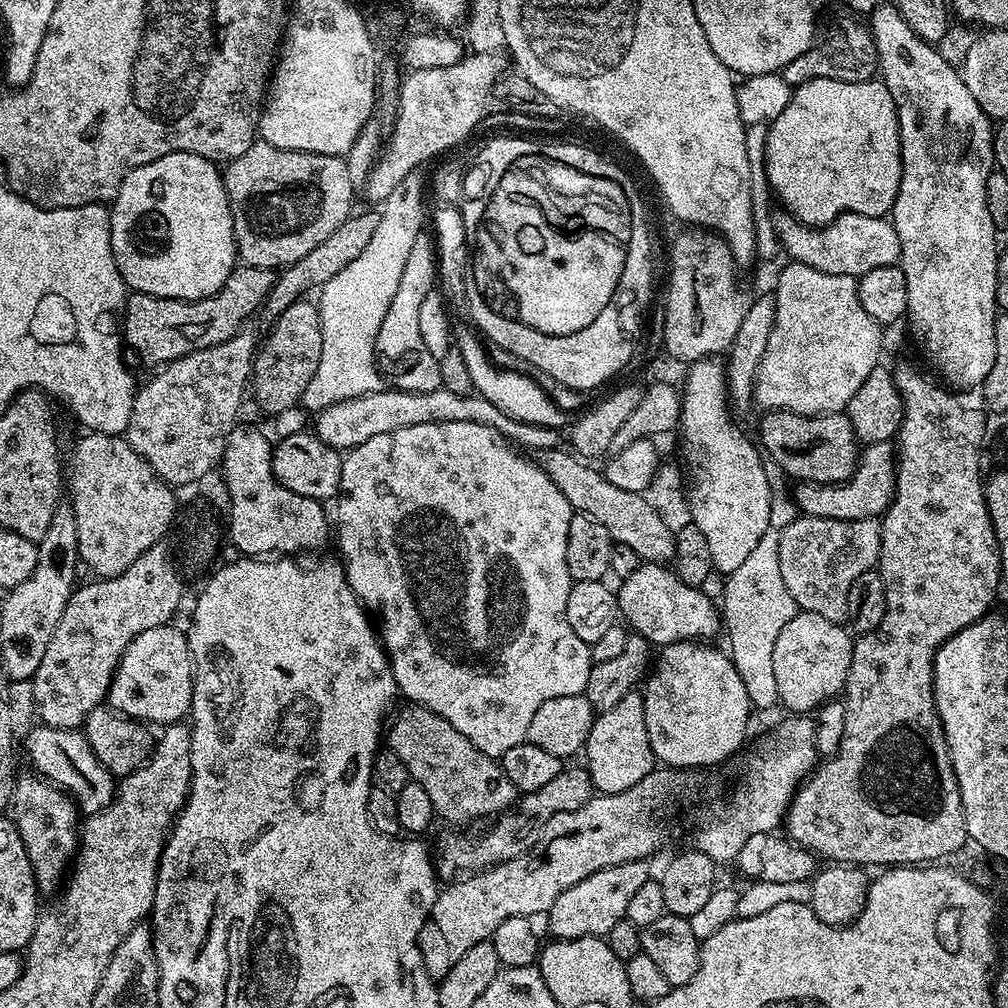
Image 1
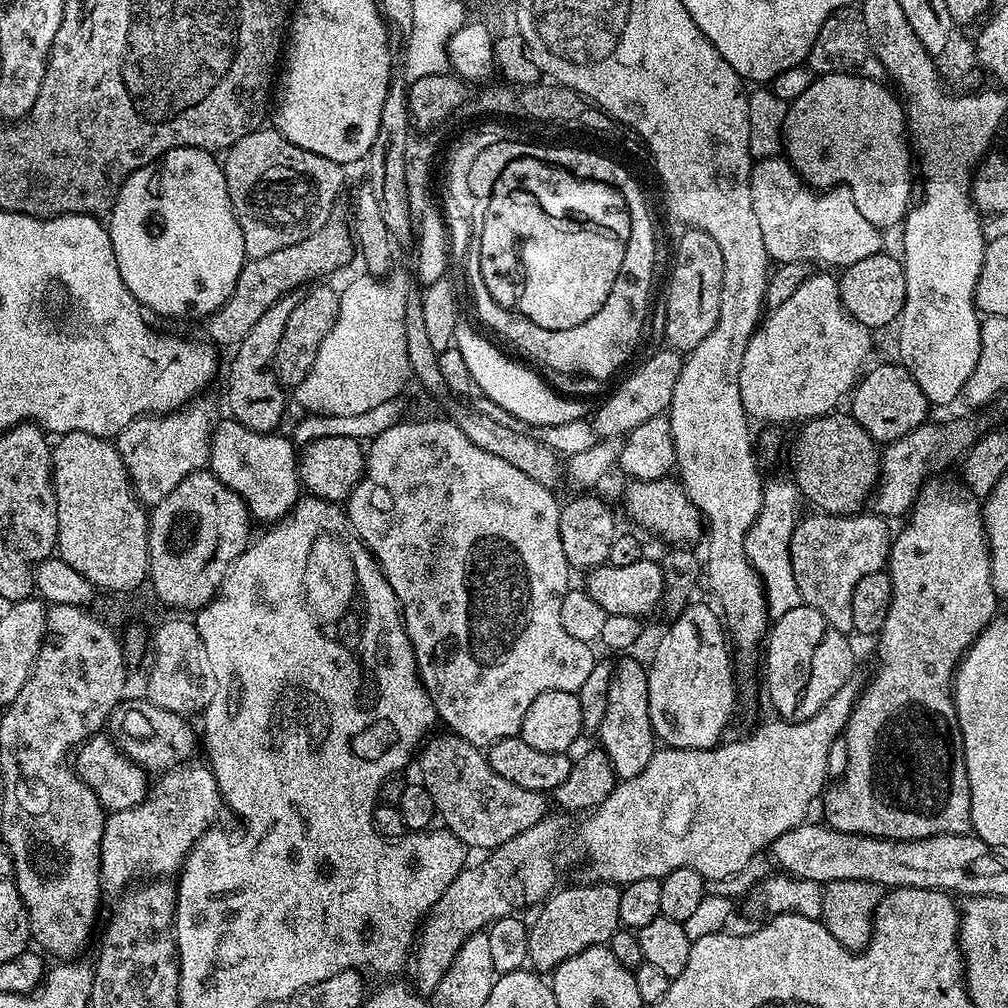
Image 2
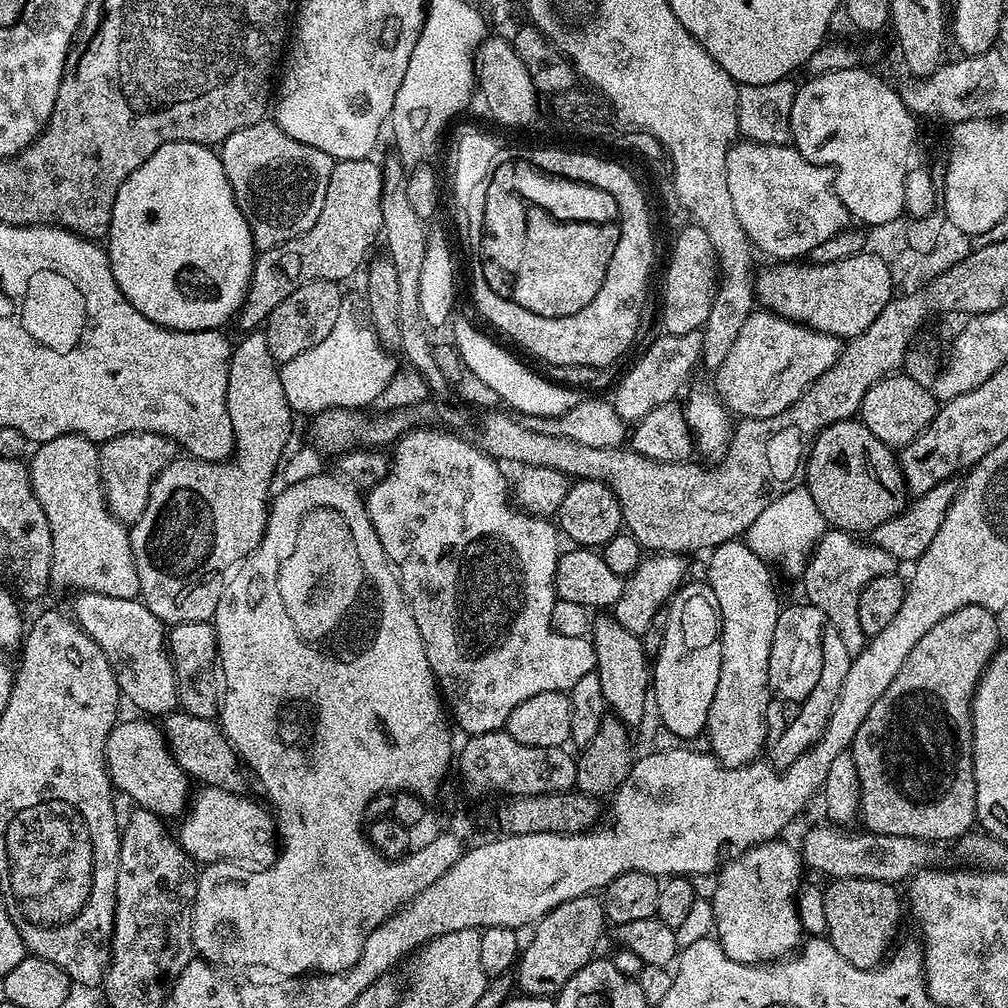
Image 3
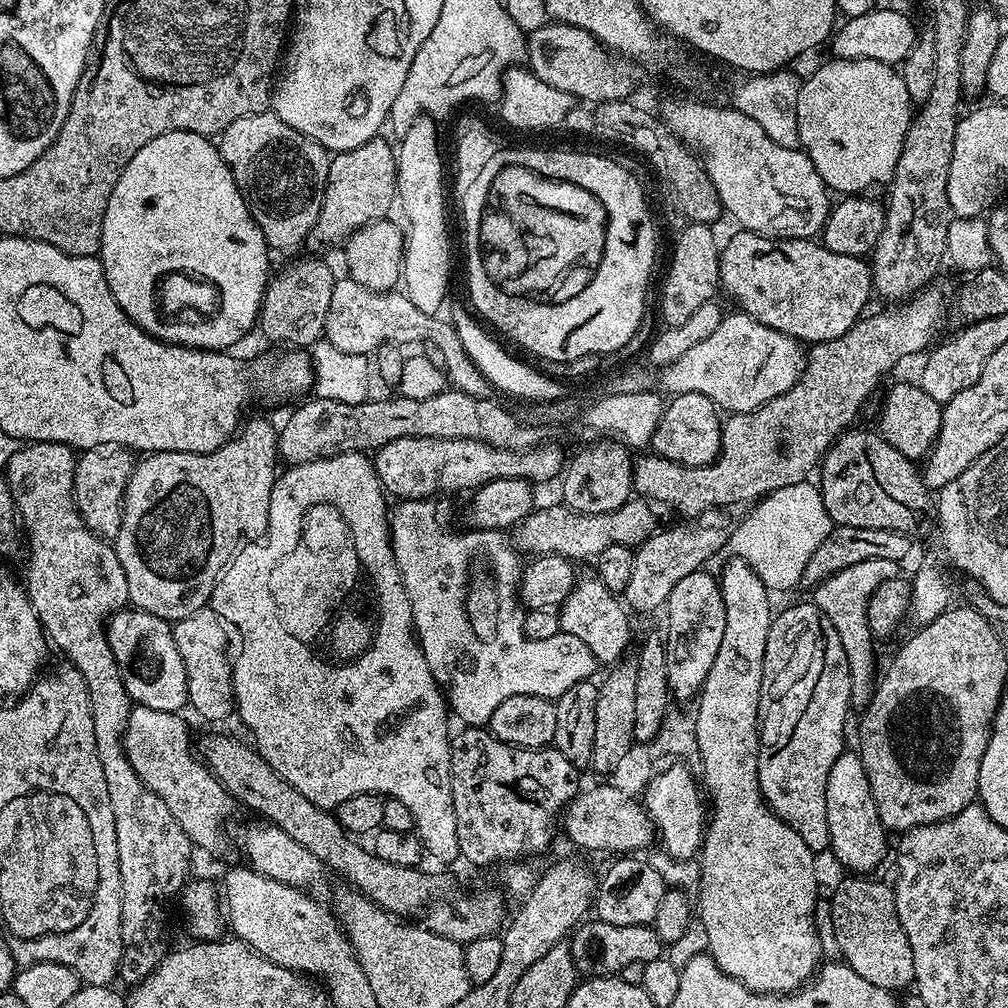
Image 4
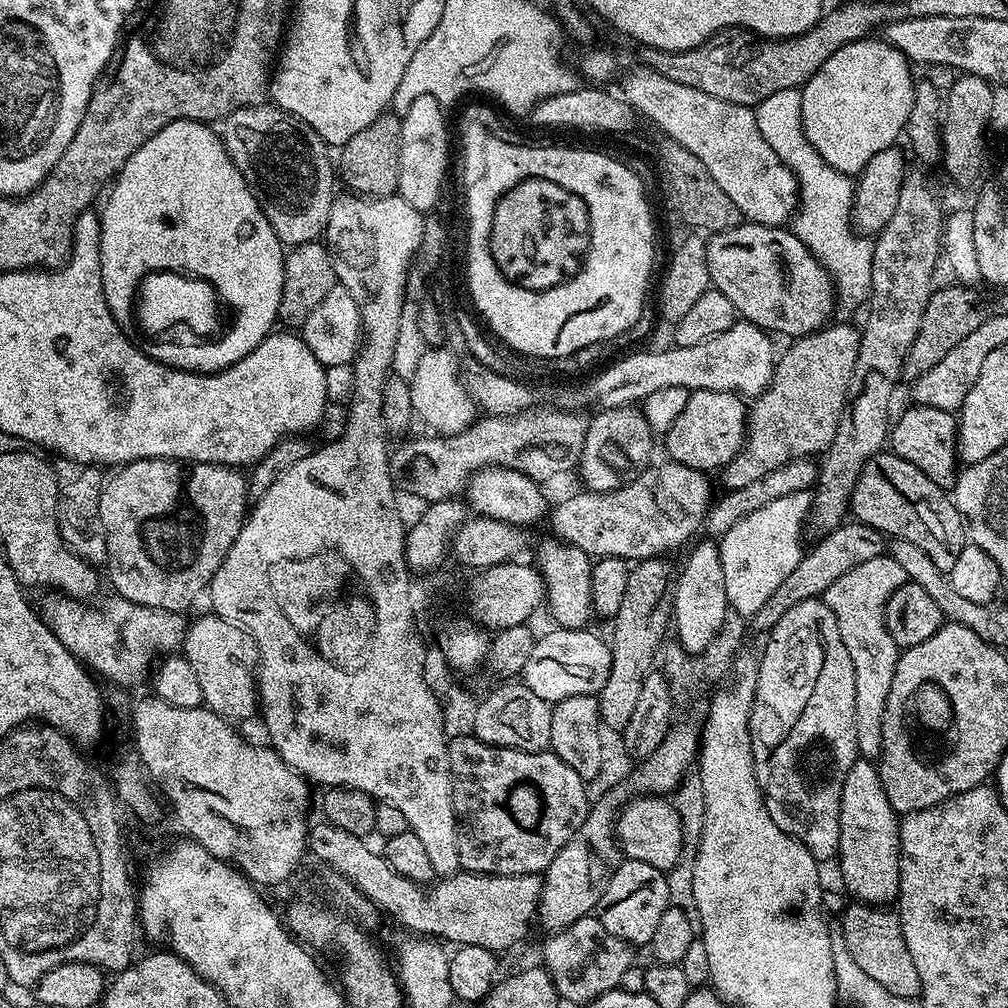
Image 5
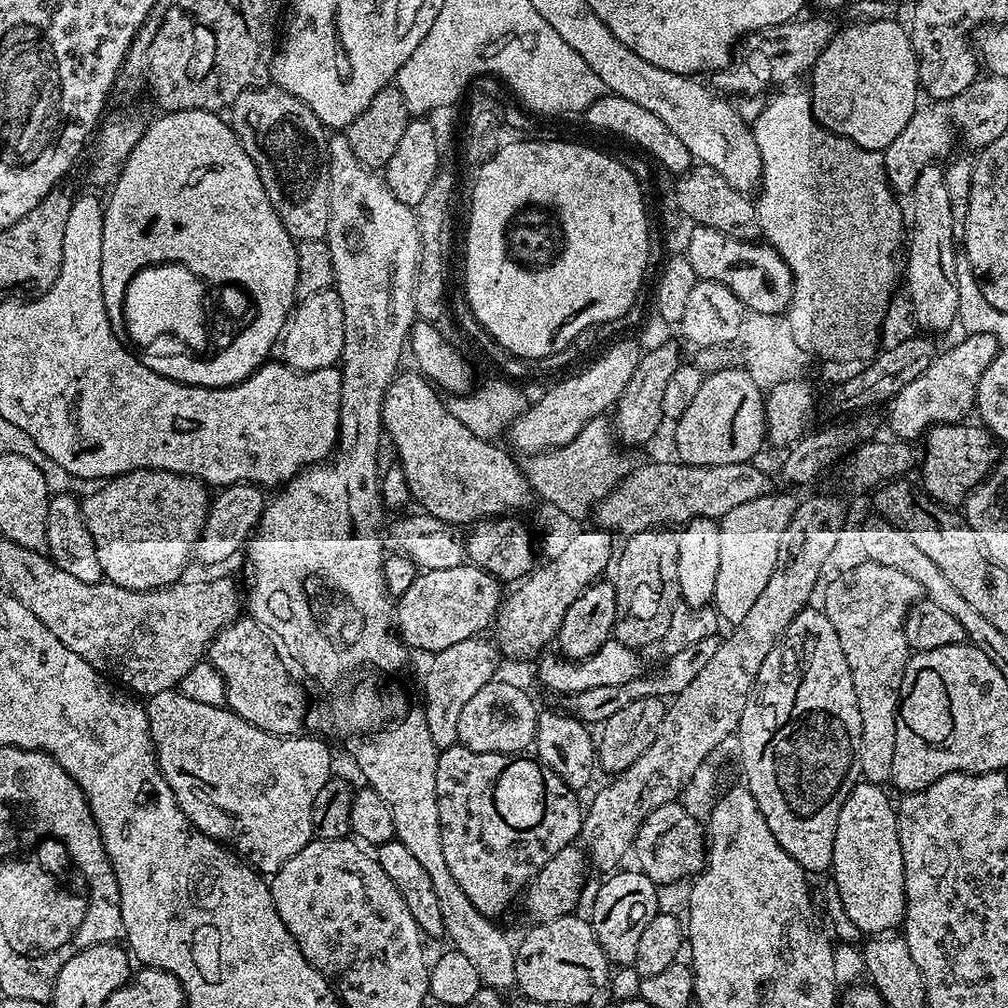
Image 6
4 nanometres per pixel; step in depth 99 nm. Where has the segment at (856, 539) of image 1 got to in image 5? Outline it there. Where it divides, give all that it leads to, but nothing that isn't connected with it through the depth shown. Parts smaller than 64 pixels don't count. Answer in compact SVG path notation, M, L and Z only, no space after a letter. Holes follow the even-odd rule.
M883 554L854 566L822 595L824 605L838 622L838 634L842 634L850 662L854 662L856 751L868 761L875 761L882 750L882 714L886 710L890 682L894 682L894 670L901 653L888 633L884 611L890 594L906 583L909 583L906 570L902 570L902 565L894 562L890 554Z

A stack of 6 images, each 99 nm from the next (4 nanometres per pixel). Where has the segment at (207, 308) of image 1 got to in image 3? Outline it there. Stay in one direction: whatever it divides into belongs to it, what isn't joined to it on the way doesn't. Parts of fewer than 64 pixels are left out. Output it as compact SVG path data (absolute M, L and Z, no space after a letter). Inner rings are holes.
M375 159L366 160L338 160L333 163L330 183L326 186L326 198L322 201L322 214L318 214L318 222L306 230L298 238L290 238L277 248L271 248L265 252L260 252L252 262L252 277L246 290L246 298L242 302L239 312L234 320L240 323L240 332L247 334L259 329L267 321L268 315L282 302L282 298L287 298L298 290L308 280L334 280L345 282L356 271L361 271L362 265L369 259L368 251L372 248L372 243L377 243L382 232L382 182L384 181L384 170L379 163L375 164Z

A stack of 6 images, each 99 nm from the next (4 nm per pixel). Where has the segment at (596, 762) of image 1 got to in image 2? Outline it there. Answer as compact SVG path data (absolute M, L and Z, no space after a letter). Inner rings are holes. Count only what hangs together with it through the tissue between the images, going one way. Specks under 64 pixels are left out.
M624 660L613 667L610 694L606 702L606 715L598 733L599 747L610 758L614 774L620 780L629 780L646 770L646 762L658 750L658 741L650 722L650 690L648 670L636 660Z

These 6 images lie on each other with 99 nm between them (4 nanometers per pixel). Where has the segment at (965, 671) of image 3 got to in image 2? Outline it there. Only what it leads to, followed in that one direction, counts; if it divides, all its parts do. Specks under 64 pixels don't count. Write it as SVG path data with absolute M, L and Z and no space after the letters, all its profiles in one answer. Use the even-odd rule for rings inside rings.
M933 479L933 480L932 480L932 481L931 481L931 482L928 482L928 483L925 483L925 485L924 485L924 487L923 487L923 488L921 488L921 489L920 489L920 493L919 493L919 494L918 494L918 495L917 495L917 496L916 496L916 501L915 501L915 502L913 502L913 504L912 504L912 507L911 507L911 509L910 509L910 511L909 511L909 512L908 512L908 513L907 513L907 516L906 516L906 519L905 519L905 520L904 520L904 521L903 521L903 523L904 523L904 522L905 522L905 524L904 524L904 529L902 529L902 530L901 530L901 532L899 532L899 531L897 531L897 532L896 532L896 533L895 533L895 536L894 536L894 539L893 539L893 542L892 542L892 549L891 549L891 550L890 550L890 554L889 554L889 555L888 555L888 562L887 562L887 565L886 565L886 571L887 571L887 574L888 574L888 576L889 576L889 578L890 578L890 579L891 579L891 580L892 580L892 597L891 597L891 598L890 598L890 610L889 610L889 611L888 611L888 613L887 613L887 614L886 614L886 622L885 622L885 623L884 623L884 624L883 624L883 626L882 626L882 627L880 627L880 630L879 630L879 633L878 633L878 639L877 639L877 640L876 640L876 641L875 641L875 643L876 643L876 642L877 642L877 644L876 644L876 656L877 656L877 658L878 658L878 659L880 659L880 665L878 665L878 666L877 666L877 668L876 668L876 677L874 677L874 678L873 678L873 680L872 680L872 681L870 681L870 682L869 682L869 684L866 684L866 690L864 690L864 691L861 691L861 694L860 694L860 697L859 697L859 698L857 698L857 699L856 699L856 705L855 705L855 706L853 706L853 708L852 708L852 713L851 713L851 714L850 714L850 722L849 722L849 723L848 723L848 726L847 726L847 728L845 728L845 730L844 730L844 735L843 735L843 738L844 738L844 740L845 740L845 742L846 742L846 755L847 755L847 759L846 759L846 770L845 770L845 772L844 772L844 774L843 774L843 775L841 775L841 776L840 776L840 777L839 777L839 779L837 779L837 780L836 780L836 781L835 781L835 783L833 783L833 784L832 784L832 785L831 785L831 787L829 787L829 788L828 788L828 789L827 789L827 791L825 791L825 792L824 792L824 793L823 793L823 796L822 796L822 805L823 805L823 804L824 804L824 816L825 816L825 817L824 817L824 816L823 816L823 819L824 819L824 820L825 820L825 821L826 821L826 823L827 823L827 825L828 825L828 827L829 827L829 828L833 828L833 829L834 829L834 830L838 830L838 831L839 831L839 832L845 832L845 833L846 833L846 834L858 834L858 835L859 835L859 836L877 836L877 837L878 837L878 838L882 838L882 839L883 839L883 840L921 840L921 839L922 839L922 838L930 838L930 837L931 837L931 836L945 836L945 835L946 835L946 834L954 834L954 835L955 835L955 836L962 836L962 835L965 835L965 834L968 834L968 833L971 833L971 832L972 832L972 815L971 815L971 814L970 814L970 782L969 782L969 781L968 781L968 775L967 775L967 774L966 774L966 758L965 758L965 757L964 757L964 747L963 747L963 746L962 746L962 734L961 734L961 733L960 733L960 727L959 727L959 726L958 726L958 718L957 718L957 717L956 717L956 707L955 707L955 706L954 706L954 702L953 702L953 701L952 701L952 681L953 681L953 680L955 680L955 679L956 679L956 667L957 667L957 666L958 666L958 665L959 665L959 664L960 664L960 659L961 659L961 658L963 658L963 656L964 656L964 653L965 653L965 652L967 652L967 651L968 651L968 648L969 648L969 646L970 646L970 645L971 645L971 644L973 644L973 642L975 642L975 640L976 640L976 639L978 639L978 638L979 638L979 637L980 637L980 635L981 635L981 634L982 634L982 630L983 630L983 629L984 629L984 628L985 628L985 626L986 626L986 625L987 625L987 624L989 624L989 622L991 622L991 620L994 620L994 619L996 619L996 617L997 617L997 615L998 615L998 609L996 609L996 600L998 600L998 593L997 593L997 592L996 592L996 591L995 591L995 590L994 590L994 586L993 586L993 585L992 585L992 558L991 558L991 556L989 556L989 555L988 555L988 535L987 535L987 534L986 534L986 530L985 530L985 529L984 529L984 517L983 517L983 515L982 515L982 504L981 504L981 501L980 501L980 500L979 500L979 499L977 499L977 497L975 497L975 496L973 496L973 495L971 495L971 494L969 494L969 493L968 493L968 492L967 492L967 491L965 491L965 489L964 489L964 488L963 488L963 487L960 487L960 486L957 486L957 488L955 488L955 486L954 486L954 485L952 485L952 484L947 484L947 482L946 482L946 481L944 481L944 480L936 480L936 481L935 481L935 480L936 480L936 479ZM939 536L941 536L941 538L942 538L942 539L944 539L944 544L924 544L924 543L926 543L926 542L927 542L927 540L936 540L936 539L938 539L938 538L939 538Z

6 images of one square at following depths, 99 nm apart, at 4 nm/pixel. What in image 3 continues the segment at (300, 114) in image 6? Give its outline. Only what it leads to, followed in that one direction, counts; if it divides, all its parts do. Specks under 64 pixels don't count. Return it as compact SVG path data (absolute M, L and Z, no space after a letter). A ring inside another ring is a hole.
M261 122L234 130L219 145L218 155L238 210L252 231L252 243L260 252L306 234L318 222L334 163L322 150L290 138L275 122Z

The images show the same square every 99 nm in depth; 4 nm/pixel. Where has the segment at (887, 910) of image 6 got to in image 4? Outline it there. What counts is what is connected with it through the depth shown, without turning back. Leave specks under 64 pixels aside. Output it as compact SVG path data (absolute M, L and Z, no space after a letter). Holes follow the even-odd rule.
M846 750L830 770L826 782L826 820L831 834L831 855L851 873L873 873L871 871L881 864L886 854L888 831L878 817L877 804L857 751Z

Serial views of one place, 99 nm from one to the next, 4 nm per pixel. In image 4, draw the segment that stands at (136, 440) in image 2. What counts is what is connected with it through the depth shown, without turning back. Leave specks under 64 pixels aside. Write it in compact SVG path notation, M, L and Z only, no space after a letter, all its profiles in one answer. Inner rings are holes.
M103 444L97 448L89 448L77 459L74 476L76 508L84 519L84 524L96 535L114 538L118 534L124 513L124 491L130 482L133 469L132 449L119 448L116 444Z

